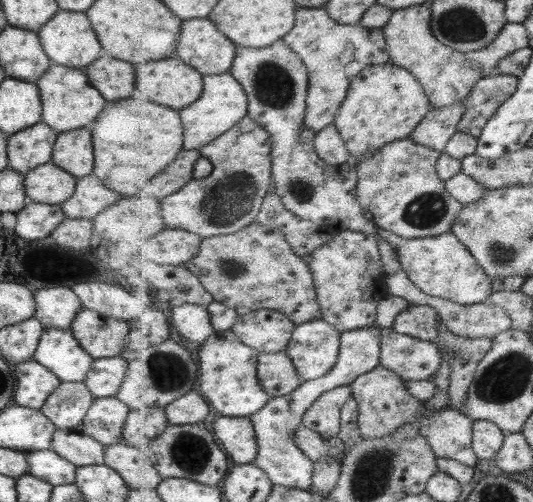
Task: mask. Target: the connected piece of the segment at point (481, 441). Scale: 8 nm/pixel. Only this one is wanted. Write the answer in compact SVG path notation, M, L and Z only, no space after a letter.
M475 420L473 446L479 458L493 461L502 448L505 433L495 422Z

